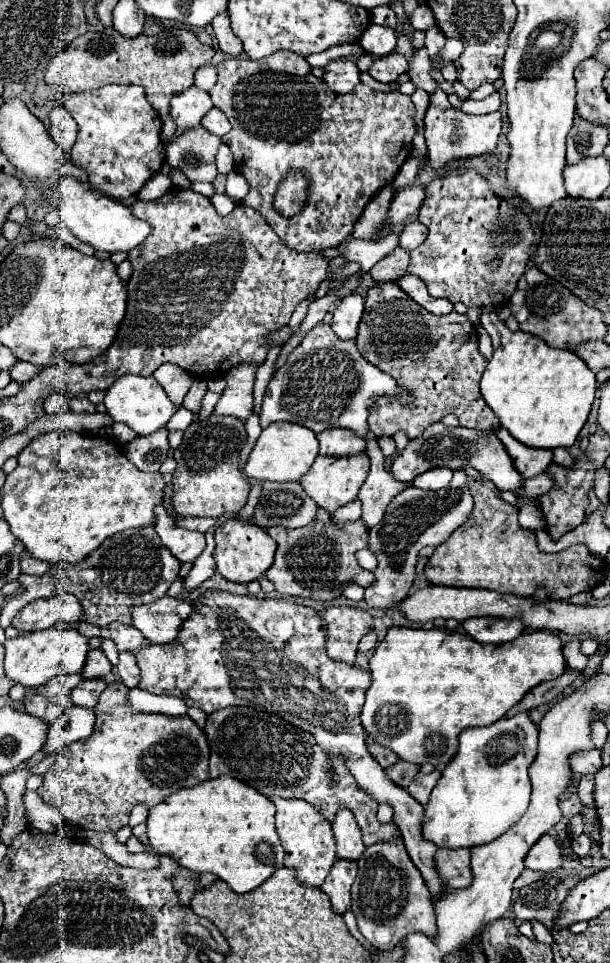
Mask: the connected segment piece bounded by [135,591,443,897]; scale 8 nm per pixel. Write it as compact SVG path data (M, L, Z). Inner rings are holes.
M205 591L197 617L185 621L185 629L181 629L177 641L141 647L135 657L141 669L139 689L155 695L181 697L187 707L197 707L205 713L229 705L249 705L275 713L291 725L309 731L325 753L343 759L357 785L369 797L393 807L393 823L401 831L411 861L421 871L431 895L437 897L441 893L443 883L433 869L437 845L429 843L421 833L425 809L403 787L387 779L383 767L377 765L365 745L367 735L361 727L359 713L371 677L367 671L333 663L327 657L323 621L311 607L241 597L227 591Z

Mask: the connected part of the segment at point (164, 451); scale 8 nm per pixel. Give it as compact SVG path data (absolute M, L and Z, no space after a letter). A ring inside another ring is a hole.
M161 429L161 433L135 437L131 443L127 443L125 455L141 471L159 471L161 463L169 455L167 429Z

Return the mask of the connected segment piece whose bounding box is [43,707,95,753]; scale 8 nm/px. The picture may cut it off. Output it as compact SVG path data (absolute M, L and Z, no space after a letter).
M71 707L67 709L53 725L51 725L51 735L49 741L45 743L45 753L63 749L65 745L85 739L93 733L93 723L95 723L95 713L91 709L81 709L81 707Z

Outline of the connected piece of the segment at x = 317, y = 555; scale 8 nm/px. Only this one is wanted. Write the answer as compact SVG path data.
M363 519L347 523L321 523L311 521L301 529L271 527L267 533L277 541L275 563L269 567L265 577L283 595L299 595L313 601L331 601L339 597L347 583L357 581L361 565L355 559L355 551L367 547L369 525Z

